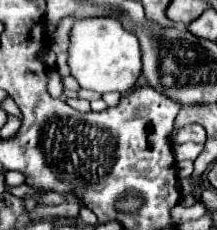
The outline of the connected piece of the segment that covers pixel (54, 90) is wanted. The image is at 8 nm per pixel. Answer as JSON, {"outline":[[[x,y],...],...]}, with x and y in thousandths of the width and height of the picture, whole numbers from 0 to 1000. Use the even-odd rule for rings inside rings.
{"outline":[[[217,304],[217,361],[217,387],[230,413],[249,426],[281,426],[290,365],[281,365],[281,330],[258,304]]]}

